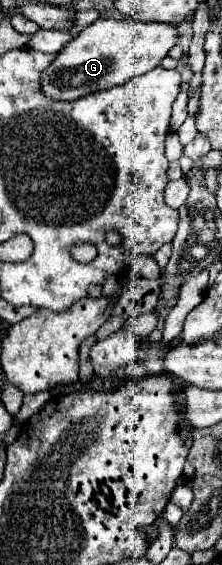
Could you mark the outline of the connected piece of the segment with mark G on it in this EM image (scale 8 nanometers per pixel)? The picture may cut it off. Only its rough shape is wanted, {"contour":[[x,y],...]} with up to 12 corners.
{"contour":[[97,19],[41,77],[73,101],[155,69],[177,25]]}

